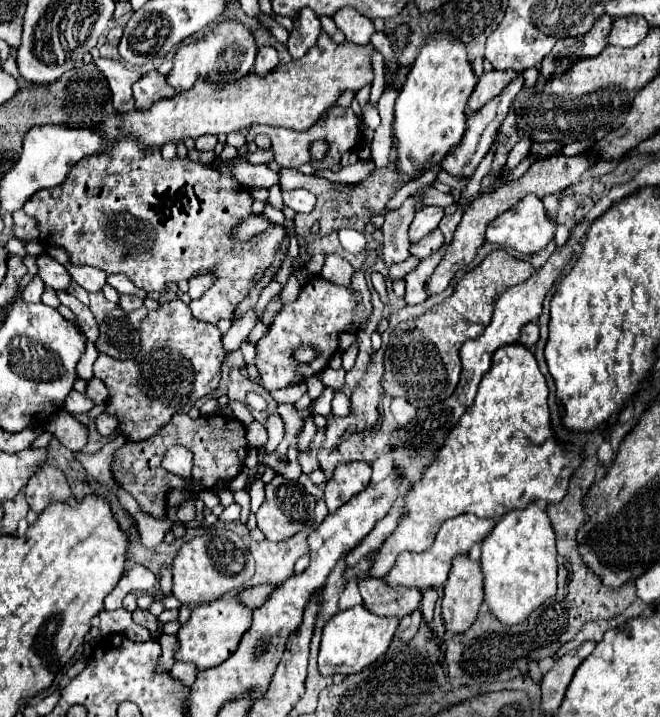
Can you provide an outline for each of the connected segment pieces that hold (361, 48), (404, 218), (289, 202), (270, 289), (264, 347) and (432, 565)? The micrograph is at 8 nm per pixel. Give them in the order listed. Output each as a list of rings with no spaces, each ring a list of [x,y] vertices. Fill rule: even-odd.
[[[322,33],[322,49],[314,45],[312,49],[308,49],[308,53],[304,55],[304,59],[300,59],[298,65],[294,61],[278,65],[268,75],[268,79],[250,73],[238,83],[230,83],[226,87],[216,87],[208,81],[198,81],[192,89],[180,91],[172,99],[160,99],[146,111],[132,109],[122,115],[108,117],[98,129],[104,129],[104,133],[112,133],[112,141],[128,133],[138,137],[142,145],[158,147],[162,147],[166,141],[176,143],[184,141],[186,137],[194,139],[206,133],[228,135],[234,131],[242,131],[254,123],[306,131],[338,101],[344,91],[356,93],[364,85],[372,83],[374,51],[376,49],[372,47],[372,43],[334,43],[326,33]]]
[[[432,183],[428,187],[420,187],[416,191],[416,195],[410,195],[402,207],[394,209],[394,211],[388,211],[384,215],[384,225],[382,225],[382,235],[384,235],[384,249],[382,249],[382,257],[386,261],[386,265],[392,265],[392,263],[400,263],[404,261],[410,251],[410,243],[408,243],[408,225],[412,223],[414,219],[414,213],[416,209],[420,207],[420,199],[428,189],[432,187]]]
[[[294,189],[288,193],[282,193],[284,205],[294,209],[296,213],[310,213],[316,205],[316,195],[306,191],[306,189]]]
[[[273,280],[262,292],[257,304],[256,304],[256,317],[258,321],[260,321],[260,317],[262,315],[262,312],[266,308],[266,305],[269,303],[269,301],[275,296],[277,293],[279,293],[281,290],[281,285],[276,280]]]
[[[356,271],[352,275],[352,287],[358,291],[358,295],[352,295],[346,287],[332,283],[324,279],[322,275],[314,275],[306,285],[302,285],[298,299],[292,303],[286,303],[278,311],[278,315],[274,317],[274,323],[268,327],[264,337],[256,343],[256,367],[260,375],[258,377],[260,389],[270,393],[280,387],[302,383],[314,373],[324,371],[328,367],[330,357],[338,351],[340,335],[352,323],[358,327],[358,331],[364,329],[368,317],[372,315],[372,301],[370,301],[370,289],[362,271]],[[300,343],[316,345],[320,349],[320,355],[310,365],[302,365],[292,359],[292,349],[298,347]],[[296,369],[298,369],[298,375],[296,375]],[[300,373],[306,373],[306,375],[300,375]]]
[[[476,515],[452,517],[452,519],[444,521],[444,525],[440,525],[440,531],[430,549],[426,549],[422,553],[402,553],[396,559],[396,565],[390,569],[390,573],[384,579],[390,585],[406,585],[406,587],[416,587],[416,589],[442,587],[444,581],[448,579],[452,559],[456,555],[466,555],[474,543],[484,541],[490,535],[490,531],[494,529],[494,525],[496,525],[494,519],[478,519]]]

